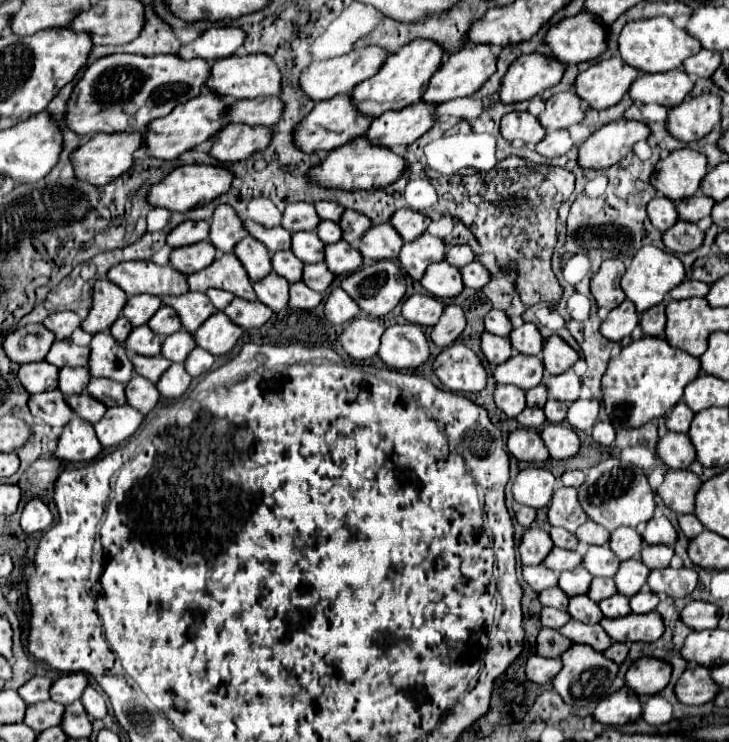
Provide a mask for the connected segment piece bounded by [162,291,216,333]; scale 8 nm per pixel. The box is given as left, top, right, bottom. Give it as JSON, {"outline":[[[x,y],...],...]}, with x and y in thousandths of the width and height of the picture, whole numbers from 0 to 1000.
{"outline":[[[258,392],[247,400],[222,400],[222,408],[241,416],[252,443],[261,449],[266,449],[285,427],[291,427],[296,422],[294,411],[285,406],[285,400],[280,395]]]}

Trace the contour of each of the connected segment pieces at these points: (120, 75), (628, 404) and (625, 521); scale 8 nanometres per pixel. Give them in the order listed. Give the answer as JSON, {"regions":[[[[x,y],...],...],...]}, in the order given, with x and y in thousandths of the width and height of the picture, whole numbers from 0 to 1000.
{"regions":[[[[159,71],[145,74],[134,82],[129,82],[102,117],[99,133],[93,139],[93,168],[110,182],[123,182],[132,177],[159,179],[159,177],[200,177],[203,168],[211,160],[228,158],[241,142],[274,128],[283,117],[283,109],[291,98],[288,82],[283,80],[261,80],[252,82],[244,74],[176,74],[176,71]]],[[[881,454],[853,468],[850,478],[837,484],[826,508],[829,549],[842,573],[881,575],[883,570],[914,559],[936,535],[938,522],[957,508],[960,484],[922,468],[908,454]]],[[[837,616],[809,629],[804,648],[793,659],[793,675],[798,686],[804,689],[804,694],[812,702],[829,708],[834,716],[842,716],[853,708],[872,710],[875,705],[886,705],[894,699],[897,686],[900,686],[897,662],[889,651],[886,637],[867,624],[850,621],[848,616]]]]}

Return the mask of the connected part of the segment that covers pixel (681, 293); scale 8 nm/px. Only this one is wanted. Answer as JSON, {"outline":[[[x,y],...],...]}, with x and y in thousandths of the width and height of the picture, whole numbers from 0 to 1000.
{"outline":[[[941,376],[930,387],[925,387],[916,398],[919,403],[944,403],[944,400],[968,400],[971,392],[974,392],[974,384],[968,384],[966,379]]]}

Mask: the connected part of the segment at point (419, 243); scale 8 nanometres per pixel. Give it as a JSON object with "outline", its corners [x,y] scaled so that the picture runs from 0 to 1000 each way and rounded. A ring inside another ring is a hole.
{"outline":[[[582,314],[571,325],[554,327],[549,338],[551,363],[571,379],[576,379],[593,354],[606,354],[612,349],[612,327],[604,319]]]}

